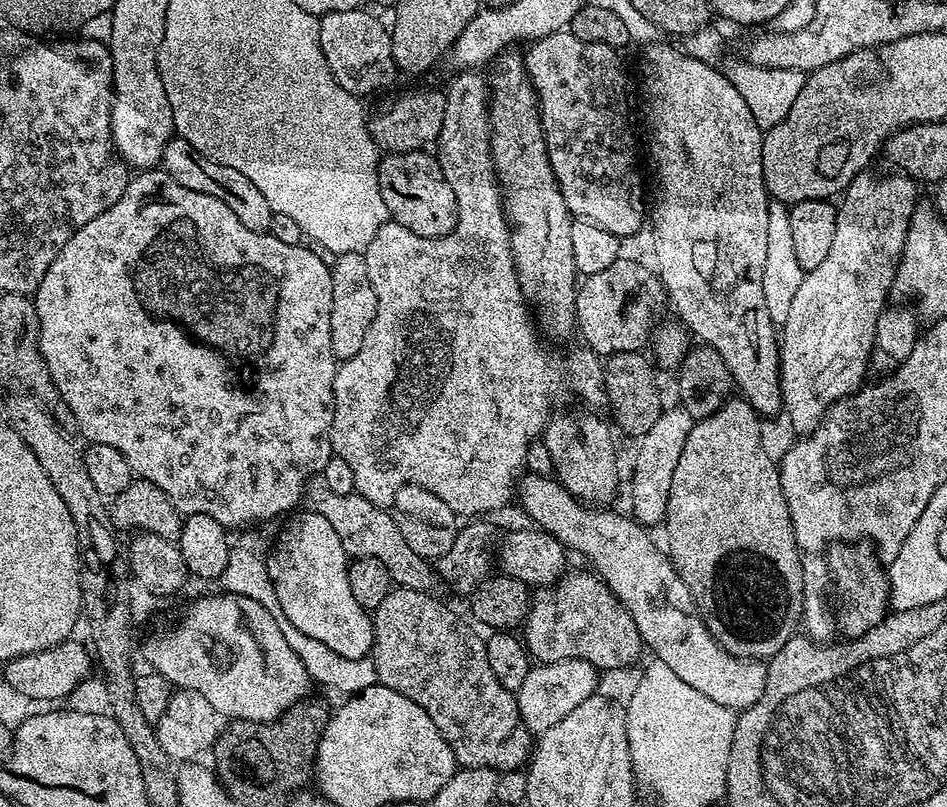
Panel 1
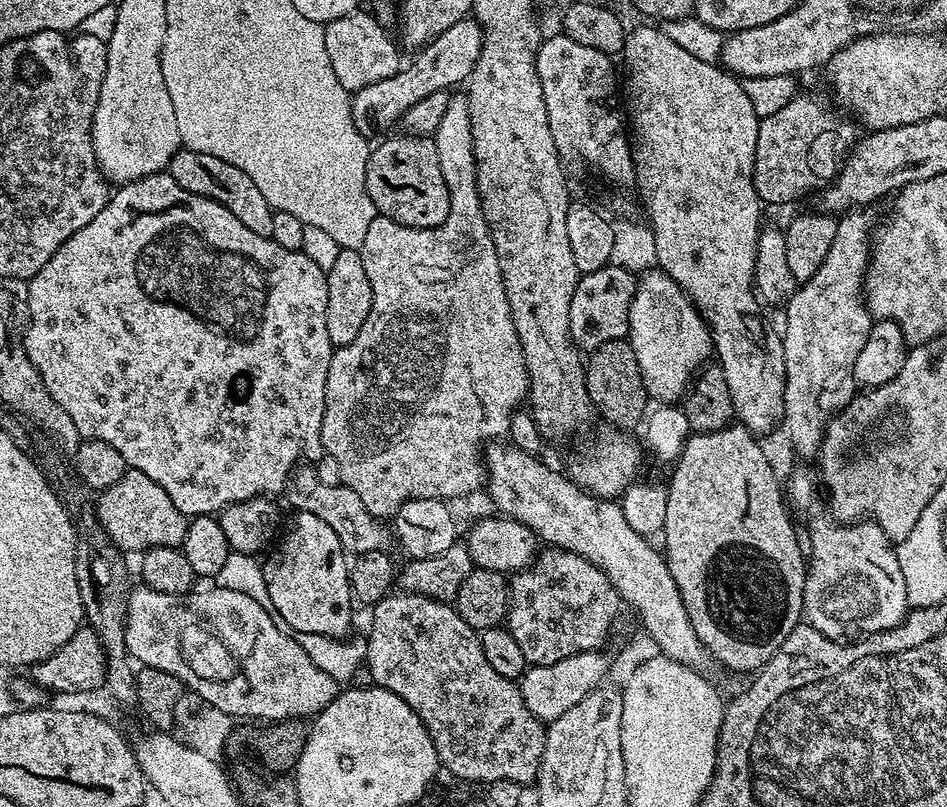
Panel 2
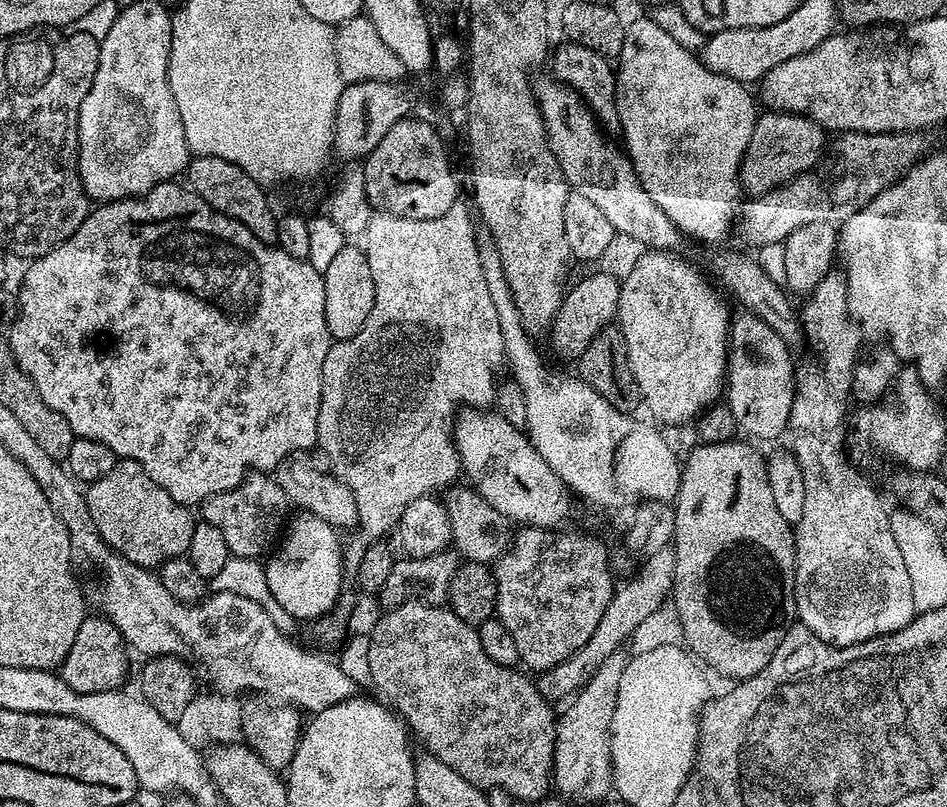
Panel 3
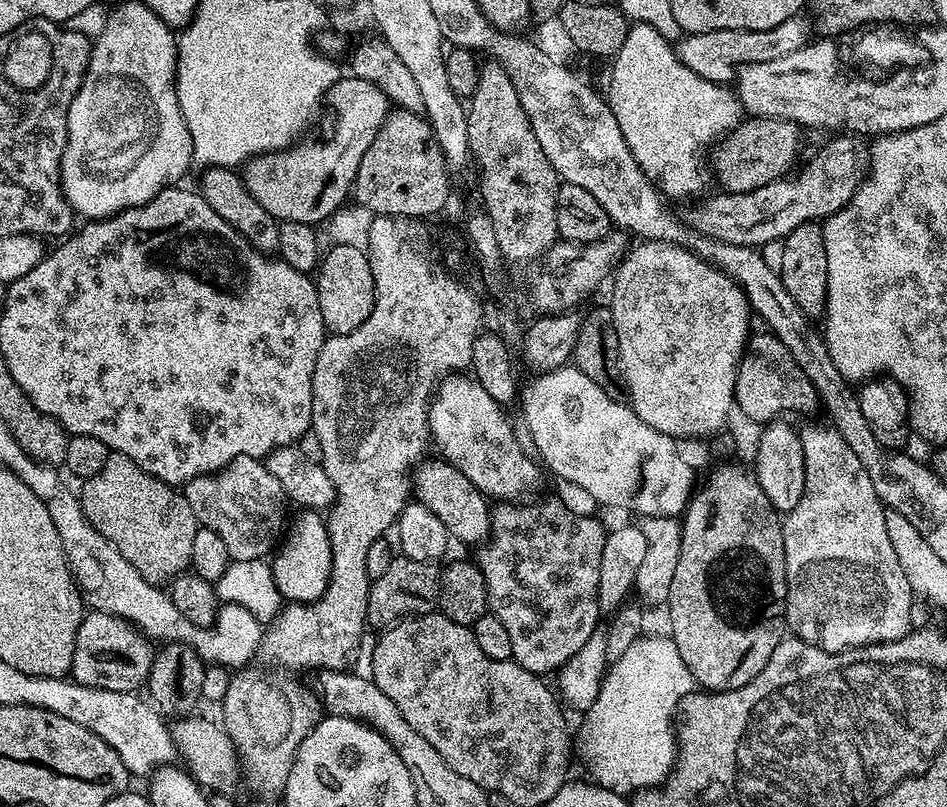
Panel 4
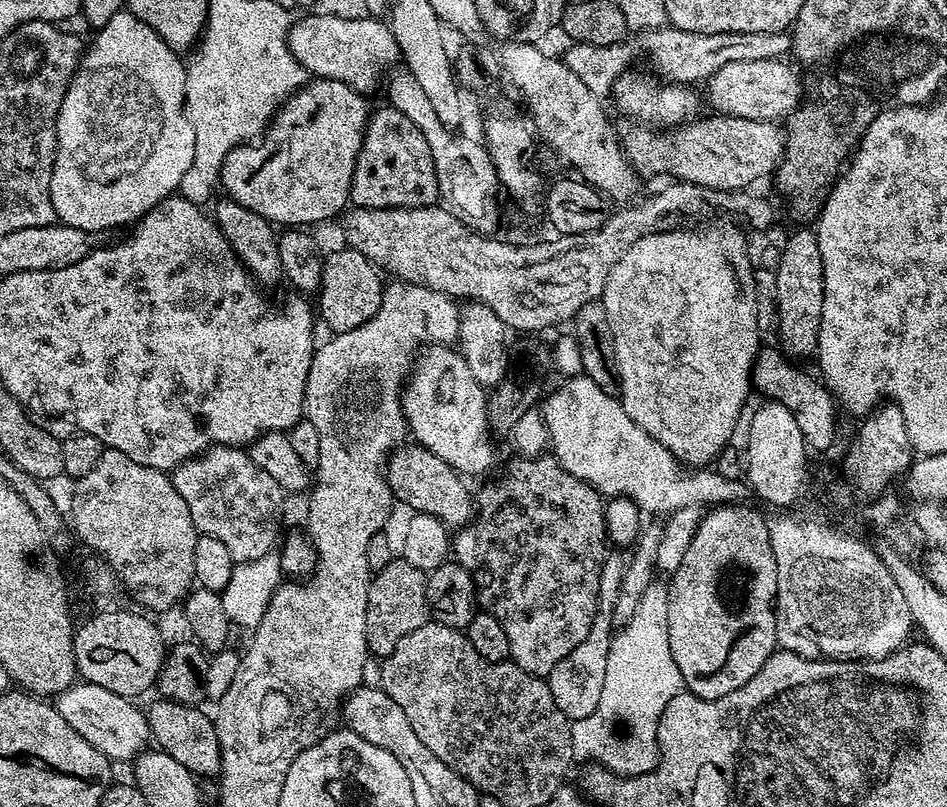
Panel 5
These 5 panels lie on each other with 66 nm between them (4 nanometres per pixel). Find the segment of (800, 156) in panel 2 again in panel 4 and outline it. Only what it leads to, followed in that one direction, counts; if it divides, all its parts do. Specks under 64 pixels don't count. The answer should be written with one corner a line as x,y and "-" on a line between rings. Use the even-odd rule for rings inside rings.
765,116
745,119
735,132
727,133
711,149
710,168
715,179
716,176
720,179
719,187
726,192
749,192
785,179
793,171
792,163
800,156
800,132
801,125
788,120

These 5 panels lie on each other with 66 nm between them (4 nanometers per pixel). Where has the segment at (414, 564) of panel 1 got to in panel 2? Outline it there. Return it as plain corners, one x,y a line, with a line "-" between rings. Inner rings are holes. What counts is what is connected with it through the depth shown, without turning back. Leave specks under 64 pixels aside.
300,466
293,471
292,475
288,478
286,485
286,497
293,504
293,509
296,512
308,511
310,514
316,514
319,518
327,523
338,534
341,539
341,546
348,554
355,554
361,556
367,552
388,552
388,536
390,540
390,532
383,528
381,521
377,517
370,514
370,510
366,510
366,506
362,506
362,498
358,498
358,494
354,494
354,490
343,486
326,486
326,482
322,482
318,478
315,467

